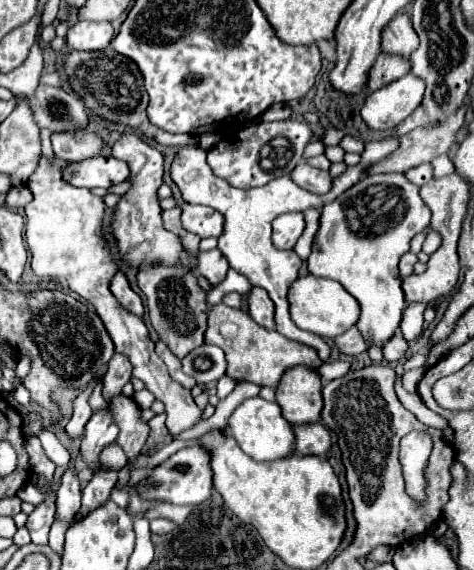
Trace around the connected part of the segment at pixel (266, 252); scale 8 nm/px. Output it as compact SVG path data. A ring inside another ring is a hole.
M385 137L381 141L371 141L365 145L365 151L363 151L363 159L359 165L355 167L349 167L347 173L343 177L337 177L333 179L333 189L331 193L325 193L325 195L315 195L315 193L307 193L305 189L299 189L299 185L295 185L291 181L289 175L283 175L275 181L269 181L267 185L263 187L255 187L255 189L235 189L231 187L227 181L223 181L221 177L217 177L211 167L207 165L205 161L205 151L199 149L199 147L183 147L175 159L173 159L173 165L171 165L171 177L173 181L177 183L177 187L181 189L183 193L183 199L187 203L197 203L197 205L207 205L207 207L213 207L215 211L223 213L225 217L225 231L223 231L223 237L219 237L219 251L227 257L229 265L243 273L251 285L257 285L257 287L263 287L271 301L275 303L275 323L277 323L277 331L281 335L285 335L287 339L295 339L299 343L305 343L313 349L317 349L319 357L323 361L327 361L331 349L329 345L319 337L319 335L313 335L313 333L307 333L307 331L301 331L291 319L289 319L289 305L287 305L287 289L289 285L297 279L299 275L299 267L301 267L301 259L297 253L291 253L291 251L279 251L273 243L271 243L271 221L281 215L281 213L287 213L287 211L305 211L309 207L315 207L315 209L321 209L323 205L335 201L337 197L341 197L347 189L351 189L359 179L361 175L365 173L367 165L375 163L375 161L381 161L383 157L387 157L389 153L393 153L395 149L399 147L399 137Z

